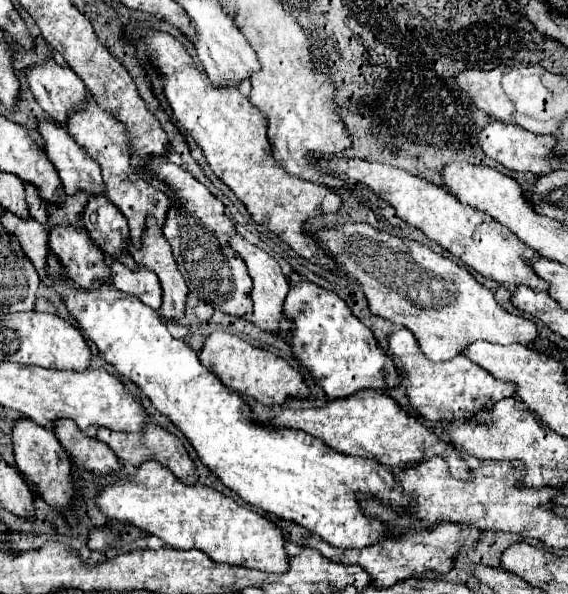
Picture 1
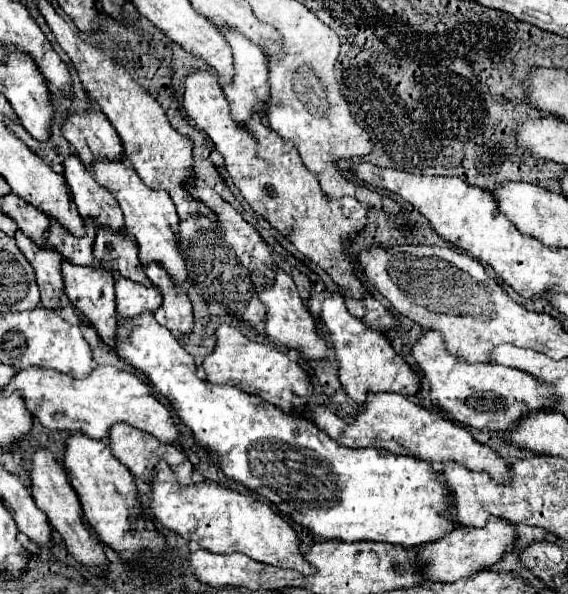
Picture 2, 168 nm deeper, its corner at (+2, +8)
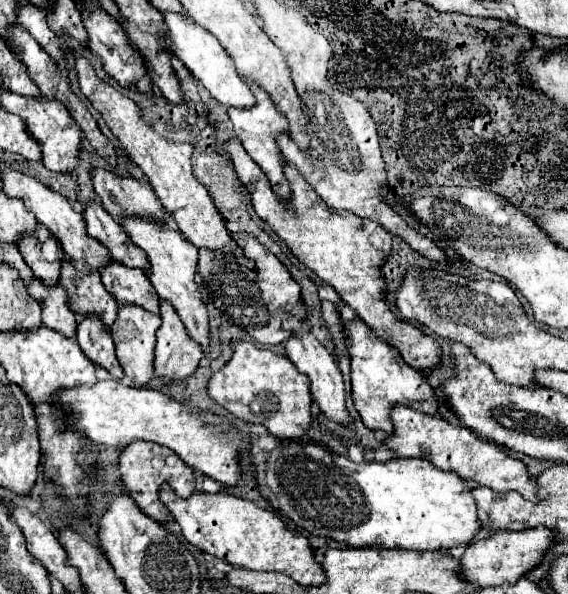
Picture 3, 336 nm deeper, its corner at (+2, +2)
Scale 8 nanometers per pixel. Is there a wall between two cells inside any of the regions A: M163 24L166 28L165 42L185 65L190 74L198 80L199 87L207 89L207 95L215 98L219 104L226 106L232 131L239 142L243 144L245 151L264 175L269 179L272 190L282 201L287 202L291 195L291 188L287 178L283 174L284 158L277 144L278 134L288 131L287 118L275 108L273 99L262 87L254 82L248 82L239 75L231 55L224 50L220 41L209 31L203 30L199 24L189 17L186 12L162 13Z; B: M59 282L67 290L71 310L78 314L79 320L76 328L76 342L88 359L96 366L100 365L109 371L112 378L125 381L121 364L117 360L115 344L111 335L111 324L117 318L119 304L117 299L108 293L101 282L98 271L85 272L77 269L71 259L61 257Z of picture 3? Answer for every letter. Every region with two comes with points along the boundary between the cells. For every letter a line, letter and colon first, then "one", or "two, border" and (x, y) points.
A: two, border (248, 82), (247, 86), (254, 96), (254, 103), (251, 106), (229, 106), (227, 108)
B: two, border (79, 317), (82, 314), (94, 313), (109, 328)

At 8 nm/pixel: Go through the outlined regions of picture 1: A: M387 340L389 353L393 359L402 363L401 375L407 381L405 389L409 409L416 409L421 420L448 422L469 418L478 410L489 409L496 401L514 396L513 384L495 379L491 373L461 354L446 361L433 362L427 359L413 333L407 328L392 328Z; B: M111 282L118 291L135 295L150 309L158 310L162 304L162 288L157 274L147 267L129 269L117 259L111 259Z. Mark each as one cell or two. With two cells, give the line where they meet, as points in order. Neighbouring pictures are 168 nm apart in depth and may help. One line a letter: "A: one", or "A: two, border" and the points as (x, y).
A: one
B: one

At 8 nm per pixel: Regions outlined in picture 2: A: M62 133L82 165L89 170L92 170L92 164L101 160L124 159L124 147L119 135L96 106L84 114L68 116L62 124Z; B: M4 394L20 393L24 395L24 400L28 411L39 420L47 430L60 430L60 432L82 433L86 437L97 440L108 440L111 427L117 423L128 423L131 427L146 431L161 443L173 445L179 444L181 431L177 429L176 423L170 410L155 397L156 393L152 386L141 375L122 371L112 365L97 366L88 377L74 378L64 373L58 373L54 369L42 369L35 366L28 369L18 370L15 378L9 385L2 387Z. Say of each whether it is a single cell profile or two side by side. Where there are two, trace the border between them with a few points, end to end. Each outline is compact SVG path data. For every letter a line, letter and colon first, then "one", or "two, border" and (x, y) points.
A: one
B: one

